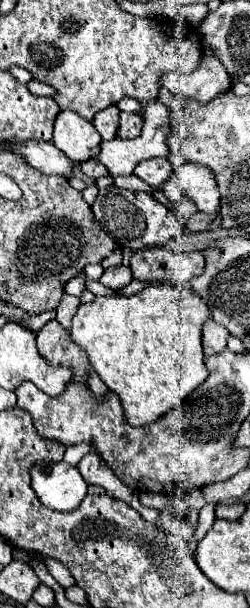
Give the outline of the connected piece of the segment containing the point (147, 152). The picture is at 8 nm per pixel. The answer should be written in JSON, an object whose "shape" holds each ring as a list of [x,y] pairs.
{"shape":[[[153,101],[147,105],[145,109],[145,123],[143,123],[143,129],[141,129],[141,135],[133,137],[133,139],[121,139],[121,137],[115,137],[111,141],[103,141],[101,143],[101,153],[95,157],[97,163],[105,165],[109,175],[133,175],[133,169],[135,165],[139,165],[141,161],[145,159],[153,159],[153,157],[167,157],[169,155],[169,149],[167,149],[167,133],[169,133],[169,109],[163,107],[163,103],[159,101]]]}

